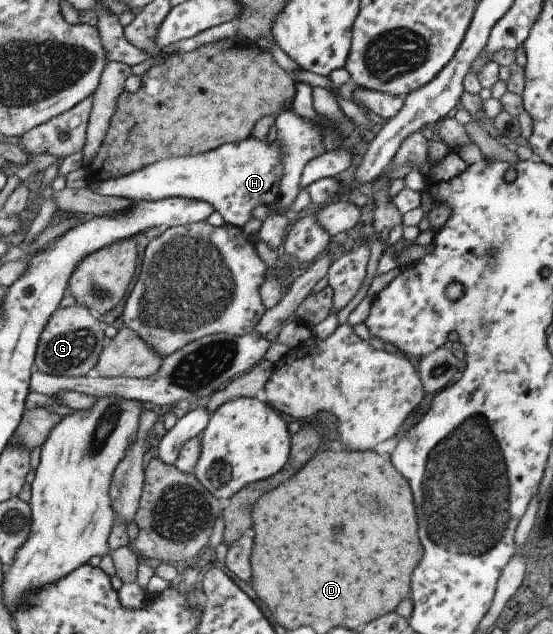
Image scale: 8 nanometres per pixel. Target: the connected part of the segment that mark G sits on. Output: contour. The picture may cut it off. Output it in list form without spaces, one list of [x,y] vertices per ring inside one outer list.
[[[82,305],[56,309],[40,333],[35,348],[33,368],[57,377],[81,377],[91,374],[107,342],[102,328],[98,319],[92,317],[88,308]]]

